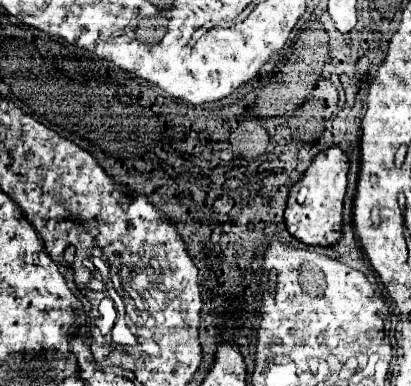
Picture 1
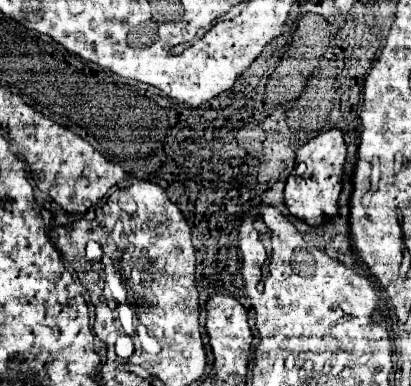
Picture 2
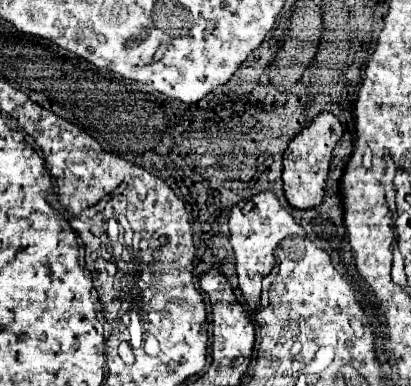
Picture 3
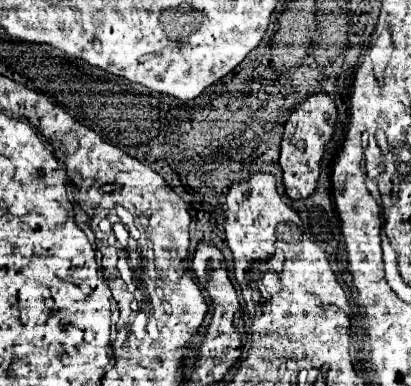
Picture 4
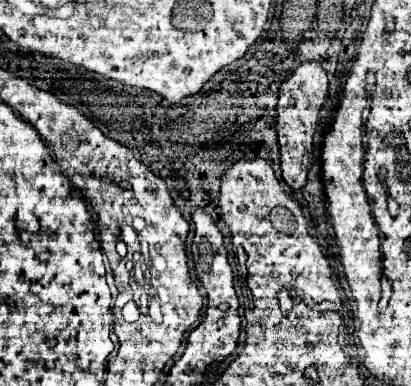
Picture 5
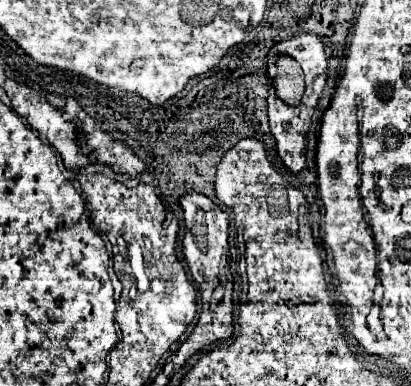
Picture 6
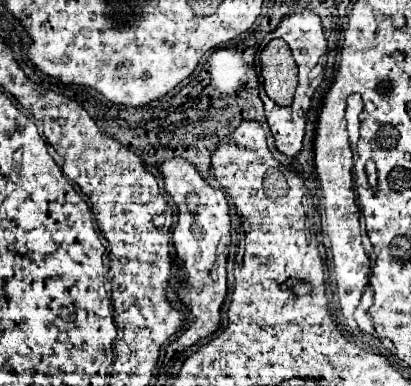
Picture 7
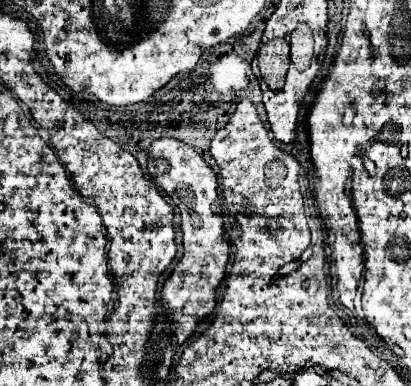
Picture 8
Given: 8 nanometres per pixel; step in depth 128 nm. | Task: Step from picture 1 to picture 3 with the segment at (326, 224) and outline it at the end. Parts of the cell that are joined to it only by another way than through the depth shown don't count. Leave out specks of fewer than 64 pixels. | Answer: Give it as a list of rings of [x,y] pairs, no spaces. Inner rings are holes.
[[[320,112],[308,126],[304,126],[304,130],[300,130],[290,140],[290,144],[284,152],[284,172],[282,172],[284,194],[286,194],[286,200],[290,206],[312,208],[312,206],[318,206],[322,202],[332,150],[340,142],[342,132],[344,132],[342,124],[334,114]],[[314,168],[316,168],[316,172],[314,172]]]

